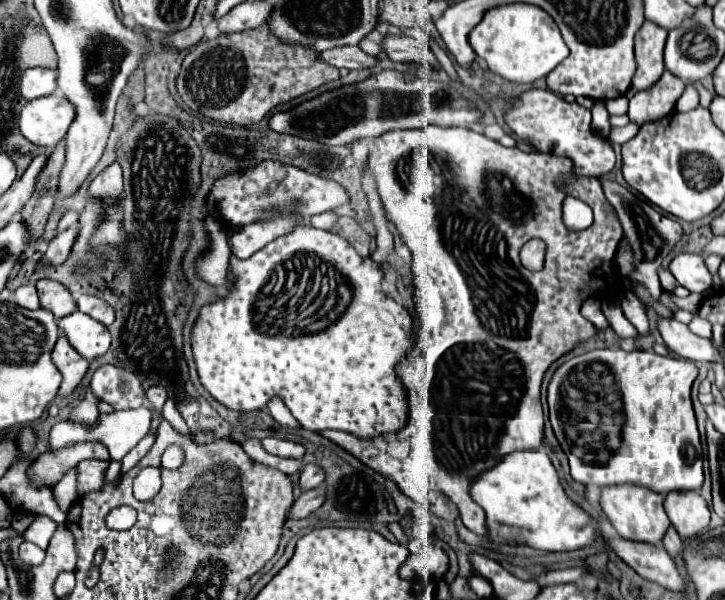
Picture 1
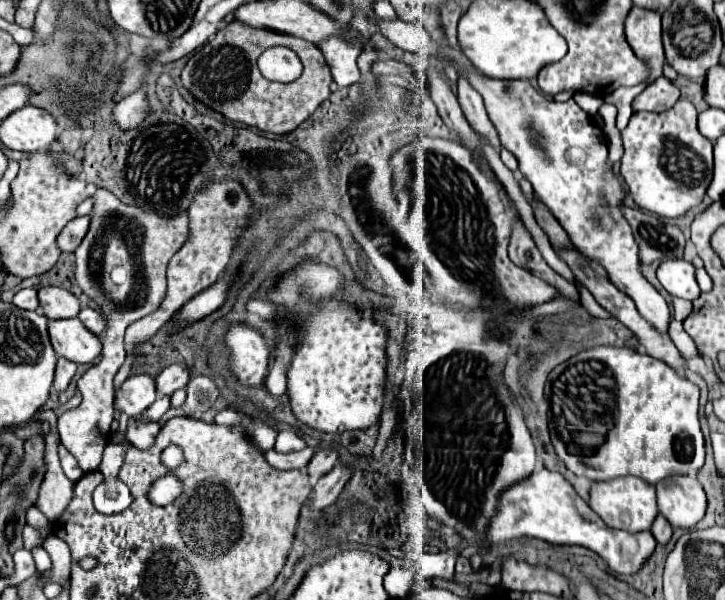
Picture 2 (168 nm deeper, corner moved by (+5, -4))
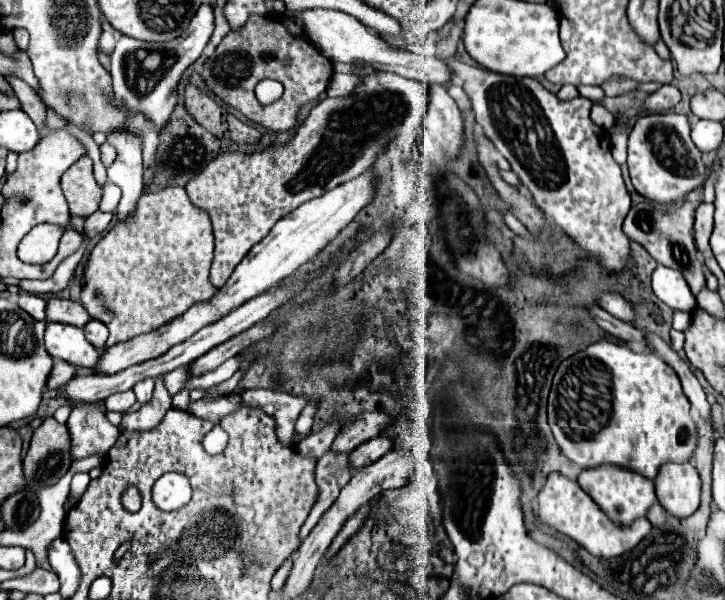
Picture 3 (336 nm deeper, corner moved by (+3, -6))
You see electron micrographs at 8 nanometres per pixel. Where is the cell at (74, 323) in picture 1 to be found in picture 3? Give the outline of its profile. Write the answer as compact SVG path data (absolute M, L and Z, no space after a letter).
M48 323L44 343L52 357L64 359L78 367L94 367L100 357L100 351L88 343L84 331L74 325Z

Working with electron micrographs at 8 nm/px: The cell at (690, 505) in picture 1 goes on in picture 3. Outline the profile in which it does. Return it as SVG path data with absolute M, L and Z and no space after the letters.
M692 463L684 465L664 465L660 477L654 481L658 503L668 515L684 519L690 517L700 507L702 481Z

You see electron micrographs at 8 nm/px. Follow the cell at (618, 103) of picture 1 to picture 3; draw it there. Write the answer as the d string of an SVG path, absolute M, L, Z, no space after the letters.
M580 85L578 91L580 91L580 95L584 95L586 99L590 99L592 103L598 103L598 105L600 105L600 103L604 101L604 91L602 91L600 87L592 87L592 85L586 87L586 85Z

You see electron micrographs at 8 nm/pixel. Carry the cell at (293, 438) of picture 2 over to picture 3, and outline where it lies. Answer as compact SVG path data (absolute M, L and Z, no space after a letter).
M306 405L304 411L300 413L298 421L296 421L296 433L308 437L310 435L310 427L312 427L312 417L314 417L314 407Z

